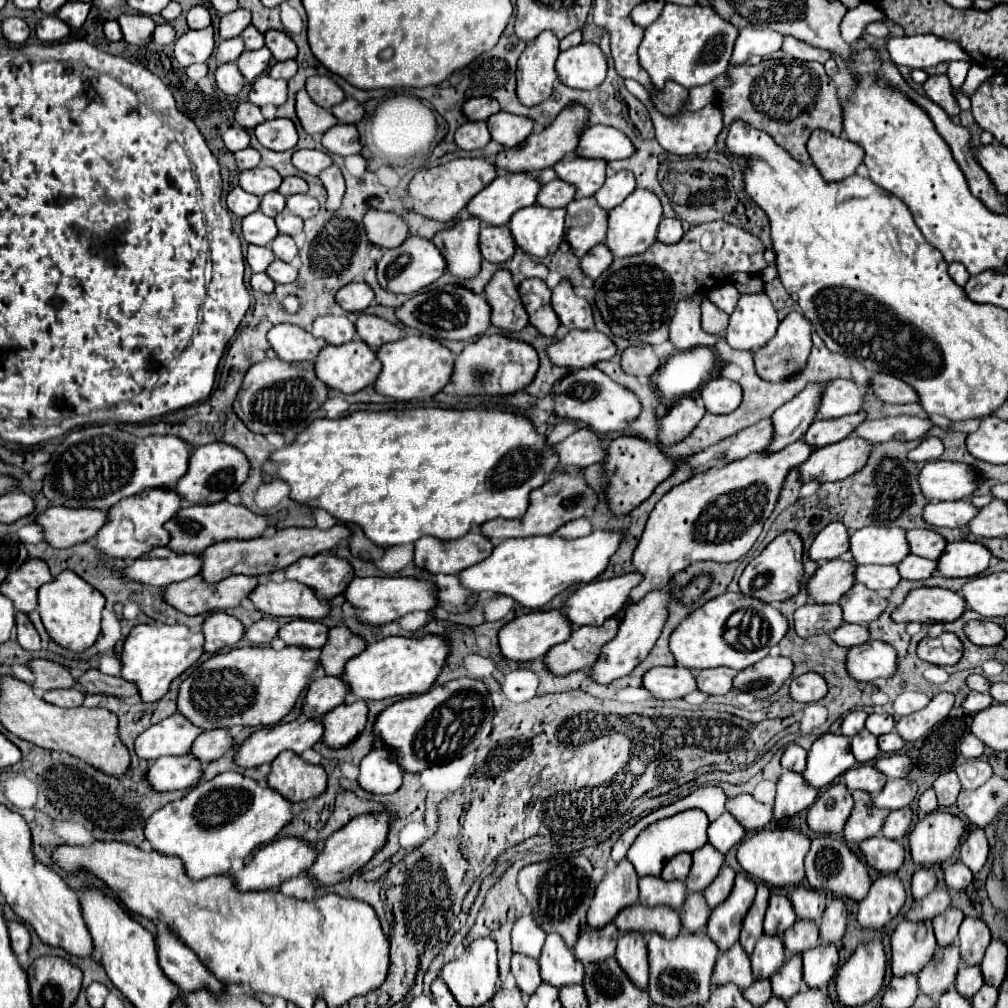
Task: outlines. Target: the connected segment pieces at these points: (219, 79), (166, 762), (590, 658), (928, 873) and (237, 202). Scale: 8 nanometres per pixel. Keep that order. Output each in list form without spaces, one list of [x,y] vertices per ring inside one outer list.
[[[230,62],[230,64],[220,64],[218,70],[216,70],[216,86],[228,94],[228,96],[234,96],[242,90],[244,86],[244,78],[242,74],[236,70],[236,64]]]
[[[192,754],[184,756],[162,756],[148,766],[148,784],[154,792],[172,792],[186,790],[198,784],[202,776],[202,764],[192,758]]]
[[[610,618],[602,626],[574,626],[566,642],[552,646],[544,654],[546,668],[556,676],[566,676],[576,670],[586,670],[596,662],[600,646],[616,636],[618,620]]]
[[[918,868],[912,876],[912,896],[924,898],[928,892],[932,892],[936,886],[936,874],[930,868]]]
[[[234,186],[232,192],[226,196],[226,206],[228,206],[228,210],[232,214],[244,218],[244,216],[248,216],[248,214],[252,214],[252,212],[258,210],[260,198],[254,196],[254,194],[244,192],[240,186]]]

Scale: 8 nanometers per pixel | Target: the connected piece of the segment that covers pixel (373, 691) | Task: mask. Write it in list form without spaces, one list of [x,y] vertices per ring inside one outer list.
[[[428,634],[418,640],[392,636],[366,646],[362,654],[346,662],[340,678],[348,684],[350,694],[356,700],[384,700],[392,696],[422,694],[438,678],[448,652],[450,652],[450,646],[440,636],[434,636],[434,634]]]

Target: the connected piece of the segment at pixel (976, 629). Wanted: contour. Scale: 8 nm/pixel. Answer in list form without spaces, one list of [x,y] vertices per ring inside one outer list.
[[[970,620],[964,626],[964,634],[976,646],[996,646],[1004,640],[1004,628],[992,620]]]

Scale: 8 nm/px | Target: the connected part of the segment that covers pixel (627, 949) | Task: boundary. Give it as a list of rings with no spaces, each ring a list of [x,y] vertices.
[[[622,934],[618,936],[616,960],[632,984],[640,990],[648,986],[648,948],[644,934]]]

